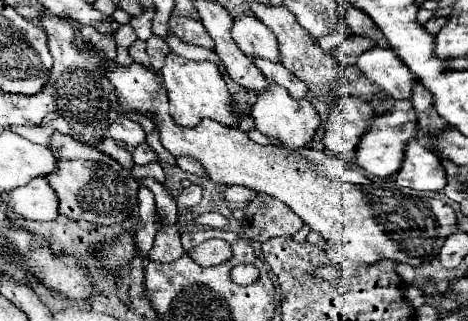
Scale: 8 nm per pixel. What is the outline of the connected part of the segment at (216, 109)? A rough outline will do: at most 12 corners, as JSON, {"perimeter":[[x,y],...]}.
{"perimeter":[[166,55],[170,115],[182,127],[232,115],[230,91],[212,61]]}

